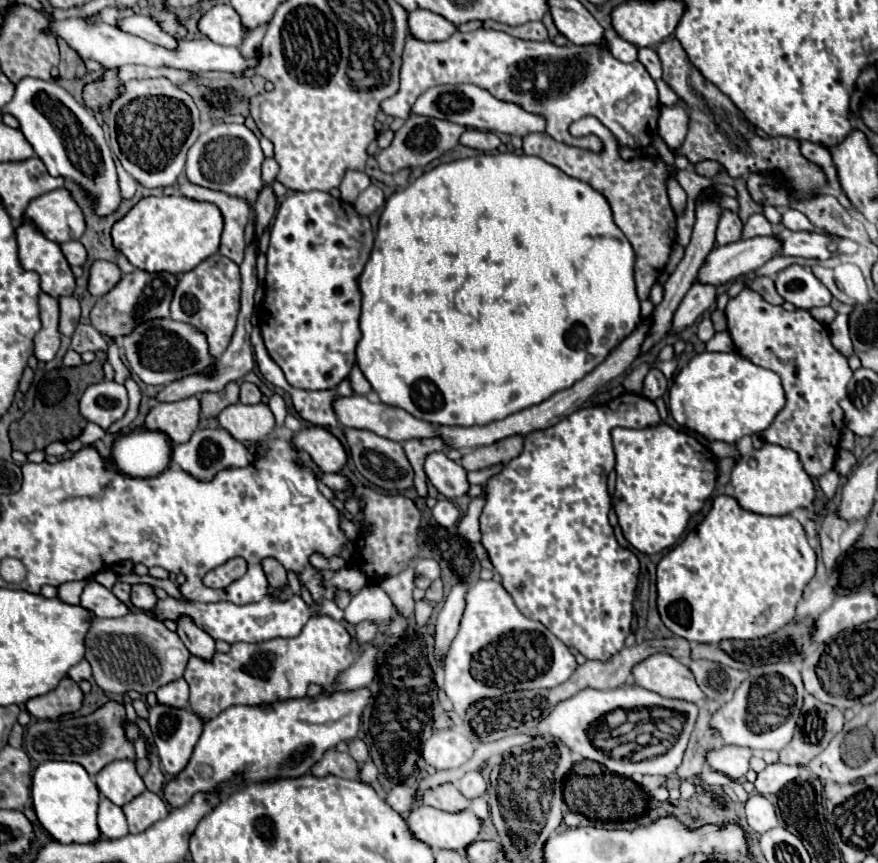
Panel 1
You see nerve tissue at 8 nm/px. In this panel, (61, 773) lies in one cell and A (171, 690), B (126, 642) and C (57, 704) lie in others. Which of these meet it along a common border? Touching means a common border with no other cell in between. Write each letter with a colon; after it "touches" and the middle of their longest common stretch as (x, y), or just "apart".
A: apart
B: apart
C: apart

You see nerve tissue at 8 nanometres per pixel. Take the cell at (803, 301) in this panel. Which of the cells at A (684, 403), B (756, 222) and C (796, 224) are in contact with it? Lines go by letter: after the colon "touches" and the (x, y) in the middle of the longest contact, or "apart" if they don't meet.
A: apart
B: apart
C: apart

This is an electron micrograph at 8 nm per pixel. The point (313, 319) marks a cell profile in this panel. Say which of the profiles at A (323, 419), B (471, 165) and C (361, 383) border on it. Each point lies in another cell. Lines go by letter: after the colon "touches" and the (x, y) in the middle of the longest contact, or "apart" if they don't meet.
A: touches (316, 390)
B: touches (360, 294)
C: touches (351, 370)

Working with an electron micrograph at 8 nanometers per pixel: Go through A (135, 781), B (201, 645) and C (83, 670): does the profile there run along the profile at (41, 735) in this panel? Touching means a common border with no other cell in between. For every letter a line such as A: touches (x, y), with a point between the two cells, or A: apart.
A: touches (111, 762)
B: apart
C: apart

